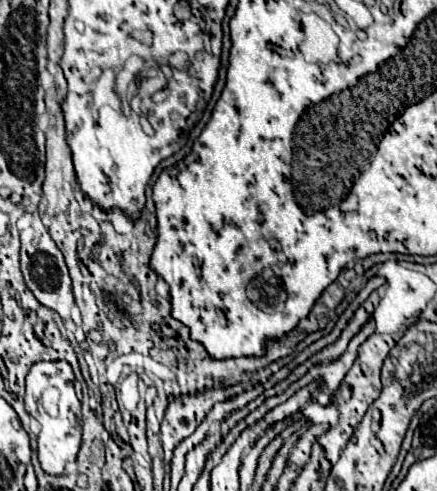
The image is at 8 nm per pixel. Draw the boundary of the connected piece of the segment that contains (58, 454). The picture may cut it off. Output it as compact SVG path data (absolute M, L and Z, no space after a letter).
M41 361L27 373L27 395L25 409L31 417L41 423L41 433L37 437L37 453L45 473L63 475L67 463L77 461L81 449L81 403L75 395L75 377L67 361Z

